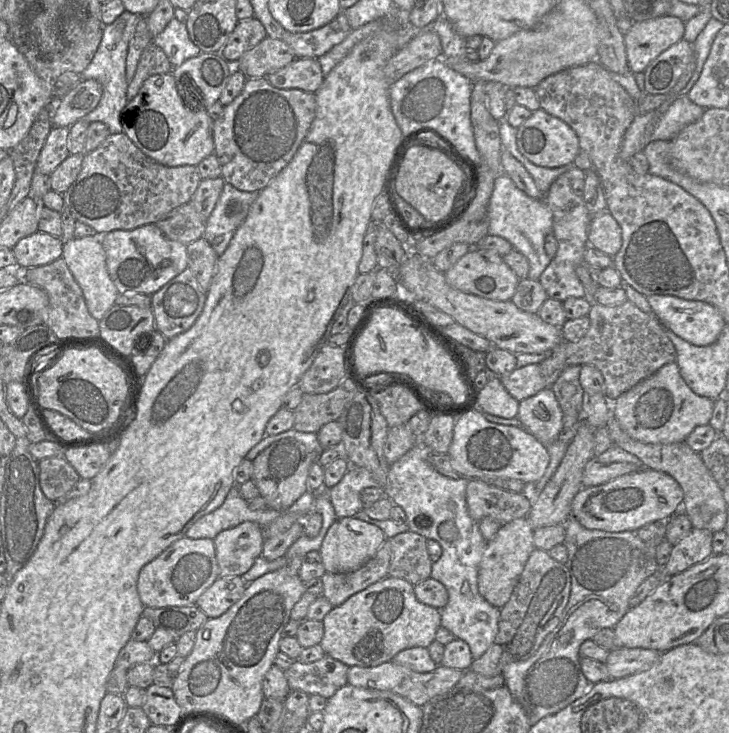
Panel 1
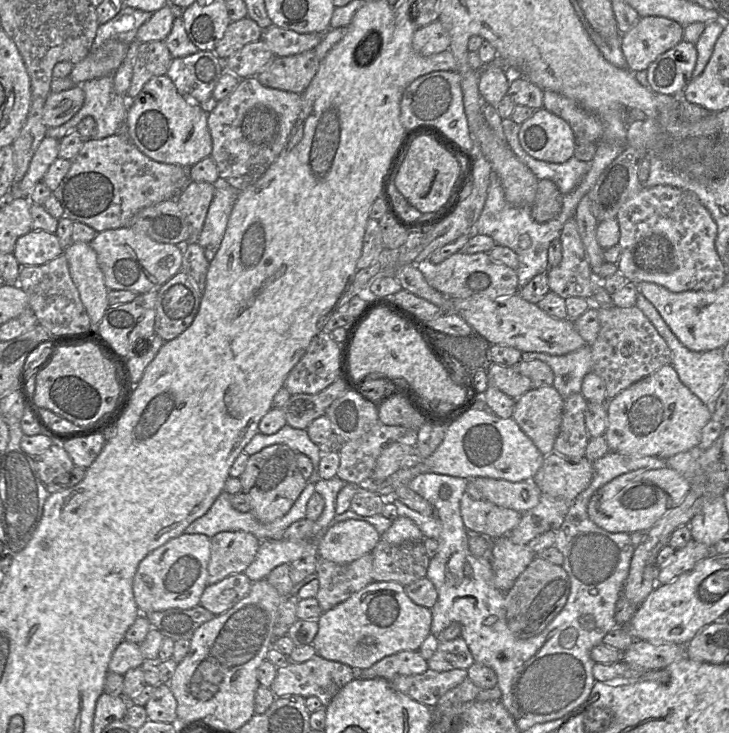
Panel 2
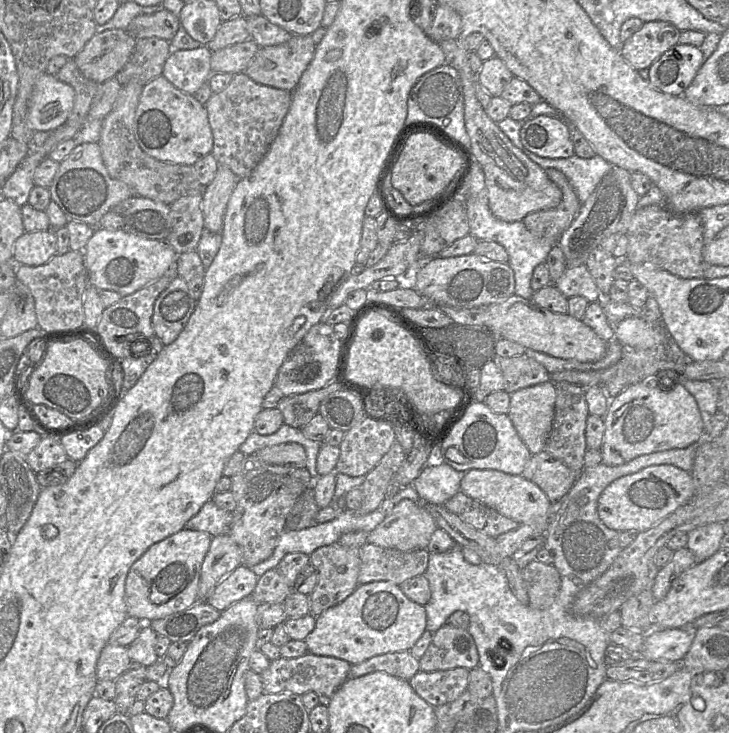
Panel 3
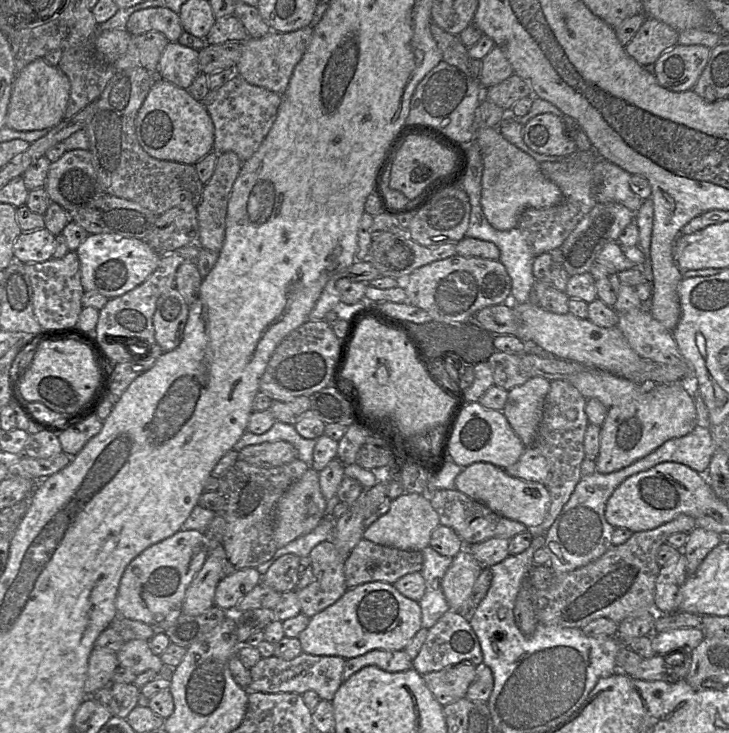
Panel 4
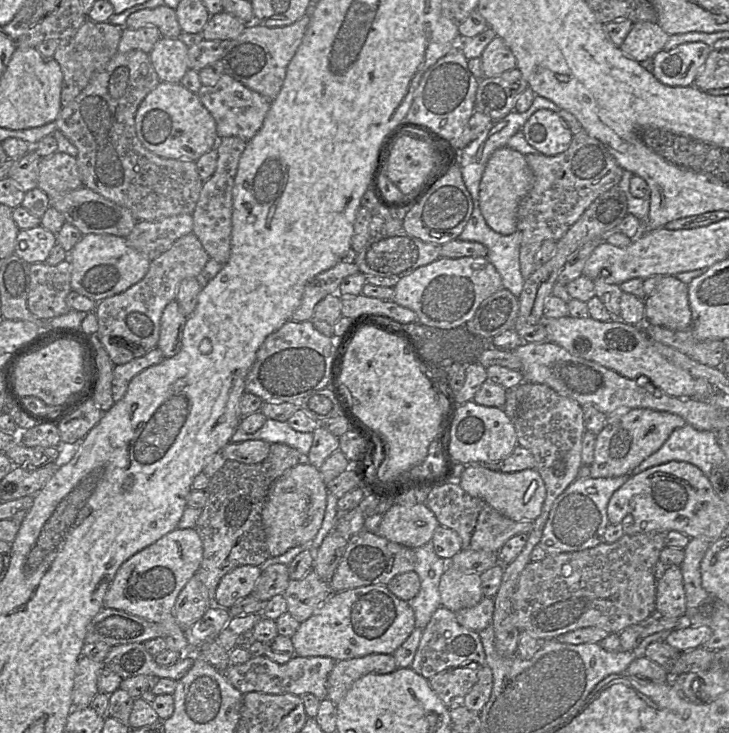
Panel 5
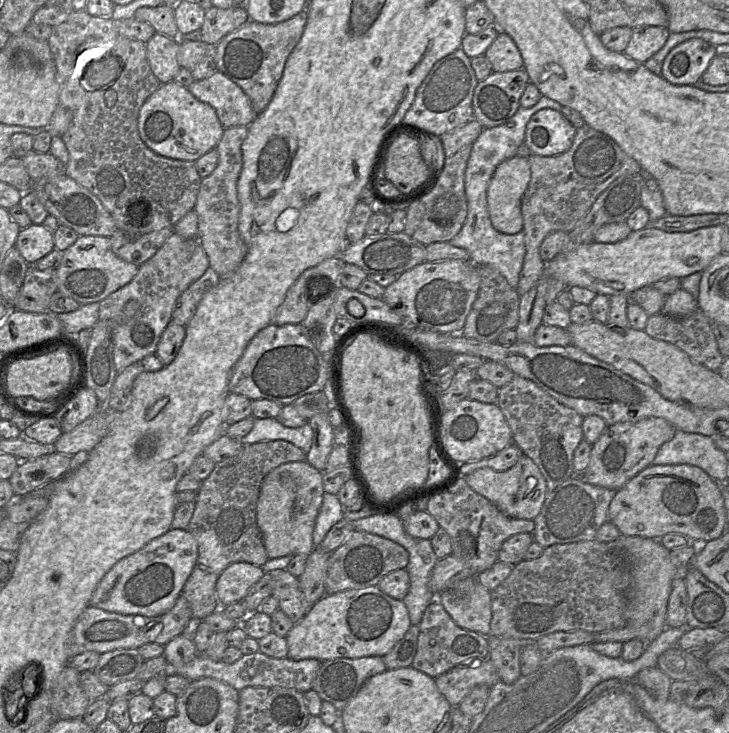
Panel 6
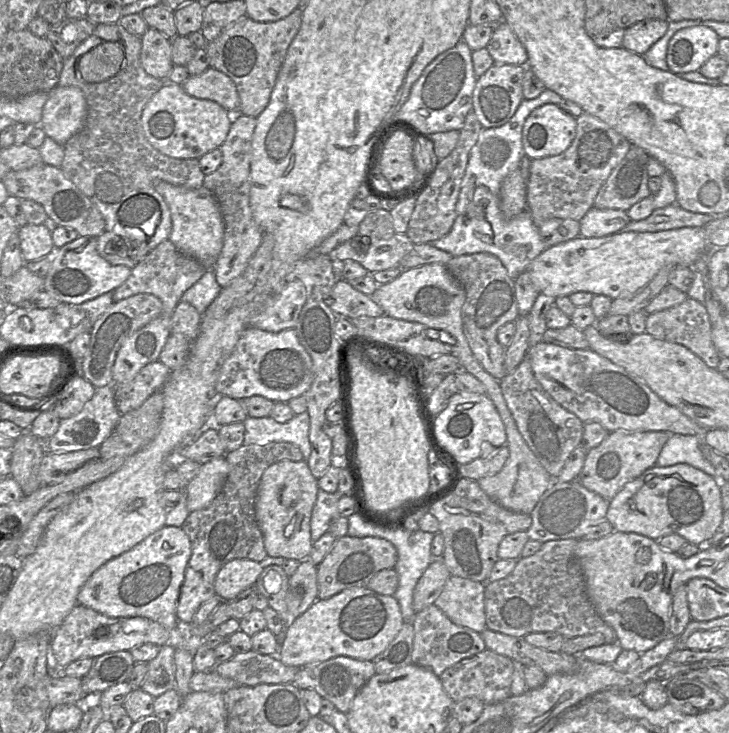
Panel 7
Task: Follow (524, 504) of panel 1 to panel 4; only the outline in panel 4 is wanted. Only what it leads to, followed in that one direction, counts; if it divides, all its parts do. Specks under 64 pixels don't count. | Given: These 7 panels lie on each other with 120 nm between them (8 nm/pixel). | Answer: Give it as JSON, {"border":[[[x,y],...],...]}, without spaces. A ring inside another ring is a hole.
{"border":[[[457,489],[433,491],[429,494],[429,500],[438,513],[440,524],[451,528],[465,545],[474,545],[491,538],[511,539],[528,530],[522,523],[494,513],[483,503],[469,498]]]}

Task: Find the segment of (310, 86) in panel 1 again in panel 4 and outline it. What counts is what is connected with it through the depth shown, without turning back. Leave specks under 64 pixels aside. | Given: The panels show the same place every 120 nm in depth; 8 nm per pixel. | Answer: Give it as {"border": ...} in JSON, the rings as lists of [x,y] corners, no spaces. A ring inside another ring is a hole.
{"border":[[[306,26],[299,30],[279,33],[271,31],[263,37],[248,37],[242,44],[242,53],[234,67],[235,75],[248,83],[263,87],[279,95],[287,89],[295,66],[301,60],[313,34],[313,27]]]}

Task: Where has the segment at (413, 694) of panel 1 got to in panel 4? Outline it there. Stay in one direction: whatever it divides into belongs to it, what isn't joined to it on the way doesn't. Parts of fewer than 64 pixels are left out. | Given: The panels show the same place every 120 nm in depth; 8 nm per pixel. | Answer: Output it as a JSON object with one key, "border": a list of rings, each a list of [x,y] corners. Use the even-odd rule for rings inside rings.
{"border":[[[469,661],[422,675],[427,688],[444,707],[466,696],[476,676],[476,666]]]}

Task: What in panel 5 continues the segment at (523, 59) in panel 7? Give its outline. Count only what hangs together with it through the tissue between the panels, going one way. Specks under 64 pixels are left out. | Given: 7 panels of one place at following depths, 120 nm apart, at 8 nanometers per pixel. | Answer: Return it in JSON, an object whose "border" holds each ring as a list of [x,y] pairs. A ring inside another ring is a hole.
{"border":[[[496,36],[481,55],[482,69],[485,77],[498,76],[517,66],[517,60],[505,41]]]}

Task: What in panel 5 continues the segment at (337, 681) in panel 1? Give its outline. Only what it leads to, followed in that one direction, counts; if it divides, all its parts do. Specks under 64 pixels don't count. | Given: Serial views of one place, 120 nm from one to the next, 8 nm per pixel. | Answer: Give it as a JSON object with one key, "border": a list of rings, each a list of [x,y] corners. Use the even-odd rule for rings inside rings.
{"border":[[[263,655],[251,657],[243,664],[231,664],[222,673],[226,680],[242,694],[253,691],[267,694],[291,693],[300,697],[313,694],[319,701],[322,701],[327,698],[328,675],[335,663],[336,661],[330,657],[294,655],[287,663],[279,664]]]}

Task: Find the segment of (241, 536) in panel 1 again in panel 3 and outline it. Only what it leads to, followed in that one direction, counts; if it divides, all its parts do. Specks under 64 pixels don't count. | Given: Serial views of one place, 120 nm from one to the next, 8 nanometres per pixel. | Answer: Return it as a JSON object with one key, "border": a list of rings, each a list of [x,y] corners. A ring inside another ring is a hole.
{"border":[[[229,535],[213,536],[202,563],[198,602],[206,602],[217,584],[242,564],[242,551]]]}

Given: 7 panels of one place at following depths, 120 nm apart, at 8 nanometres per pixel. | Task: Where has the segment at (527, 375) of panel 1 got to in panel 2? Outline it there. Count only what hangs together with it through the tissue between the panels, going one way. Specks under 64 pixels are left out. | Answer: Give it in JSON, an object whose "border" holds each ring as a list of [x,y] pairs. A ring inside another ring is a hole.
{"border":[[[492,363],[487,370],[488,386],[501,390],[507,396],[518,399],[532,389],[531,380],[514,367]]]}

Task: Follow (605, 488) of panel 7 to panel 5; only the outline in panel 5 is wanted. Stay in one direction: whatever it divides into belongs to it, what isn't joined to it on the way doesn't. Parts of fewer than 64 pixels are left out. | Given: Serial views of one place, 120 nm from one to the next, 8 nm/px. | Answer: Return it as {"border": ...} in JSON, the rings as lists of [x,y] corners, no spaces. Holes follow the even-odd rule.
{"border":[[[630,409],[609,415],[606,425],[596,436],[591,478],[614,478],[631,473],[641,462],[655,453],[671,433],[687,423],[675,414],[650,409]]]}

